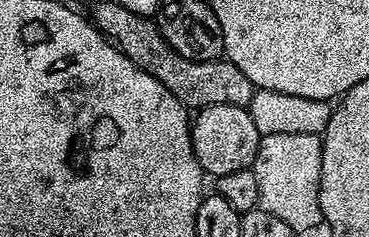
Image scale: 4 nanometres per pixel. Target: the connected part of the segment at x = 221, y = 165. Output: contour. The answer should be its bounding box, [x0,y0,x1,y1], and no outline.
[190,105,260,176]

